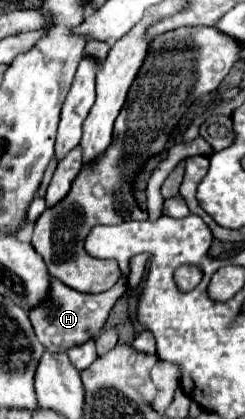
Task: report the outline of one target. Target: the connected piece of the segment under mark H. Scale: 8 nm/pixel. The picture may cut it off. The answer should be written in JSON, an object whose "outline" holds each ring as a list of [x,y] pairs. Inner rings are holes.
{"outline":[[[121,274],[121,278],[115,282],[115,286],[111,290],[107,290],[103,294],[93,294],[93,296],[77,292],[77,290],[53,280],[49,300],[43,306],[31,310],[31,314],[29,314],[29,320],[37,334],[37,340],[41,340],[41,344],[45,346],[47,352],[67,352],[69,348],[95,338],[105,328],[111,308],[115,306],[119,296],[125,294],[125,290],[127,290],[125,274]],[[55,340],[61,340],[61,344],[57,344]]]}

